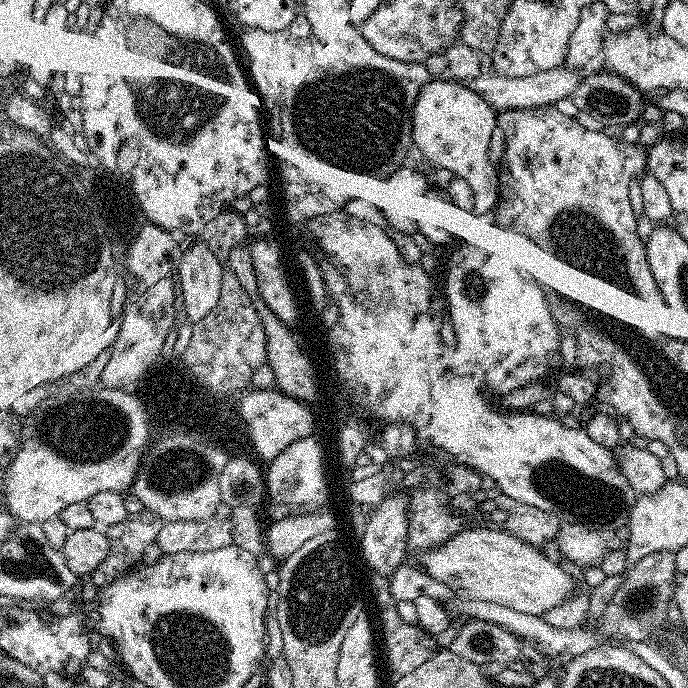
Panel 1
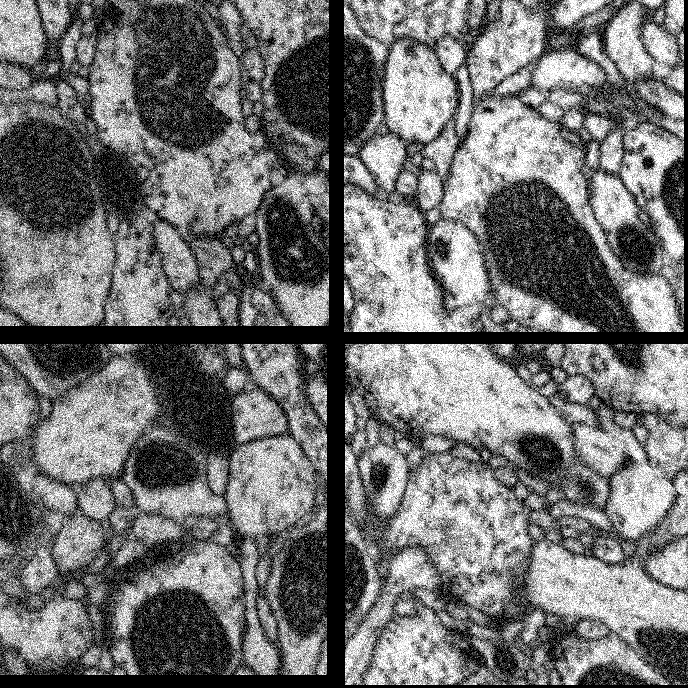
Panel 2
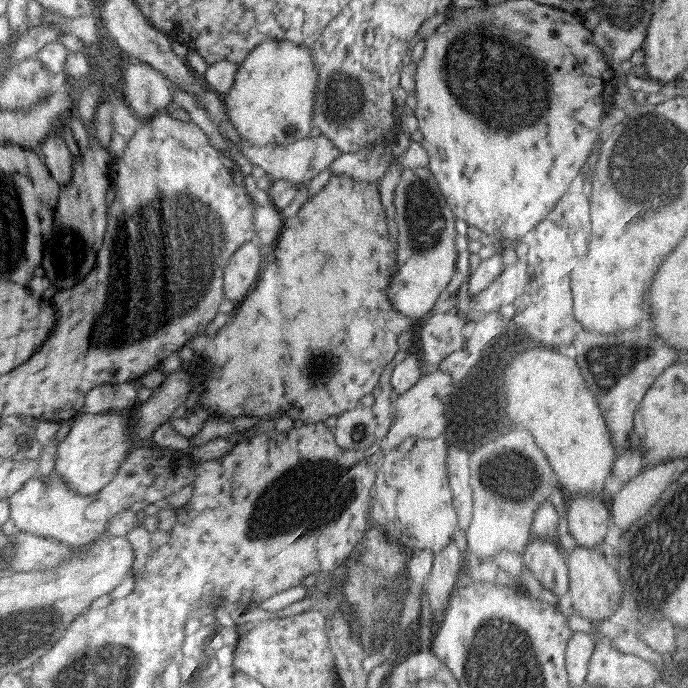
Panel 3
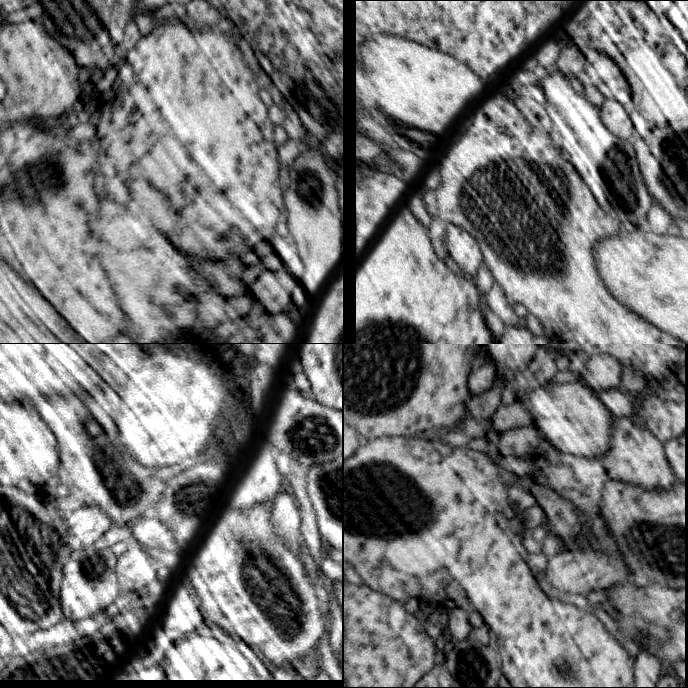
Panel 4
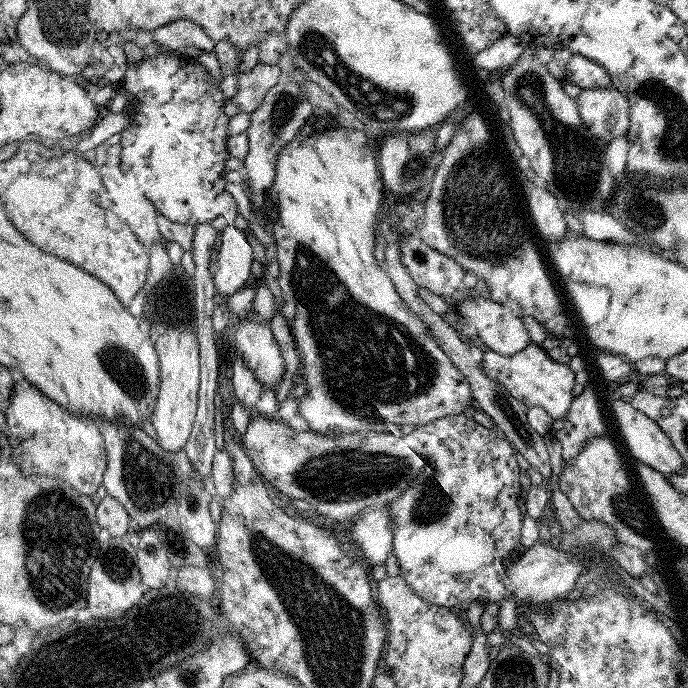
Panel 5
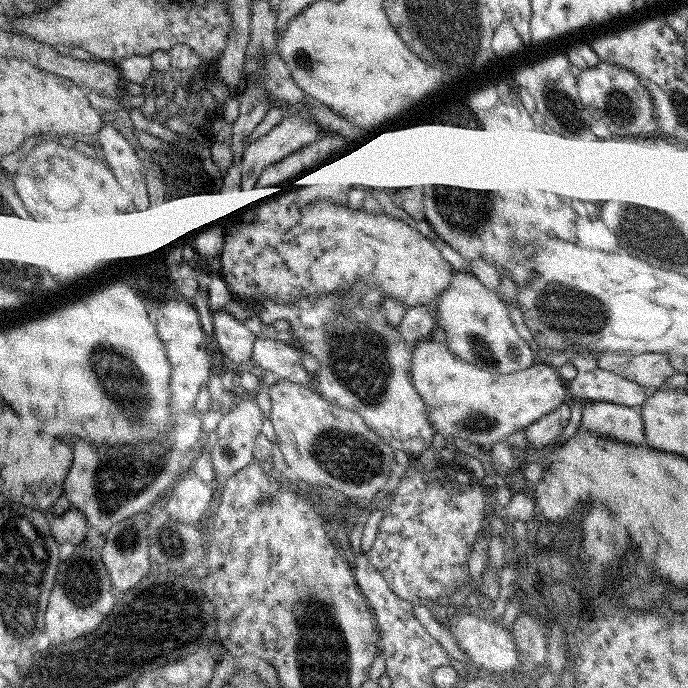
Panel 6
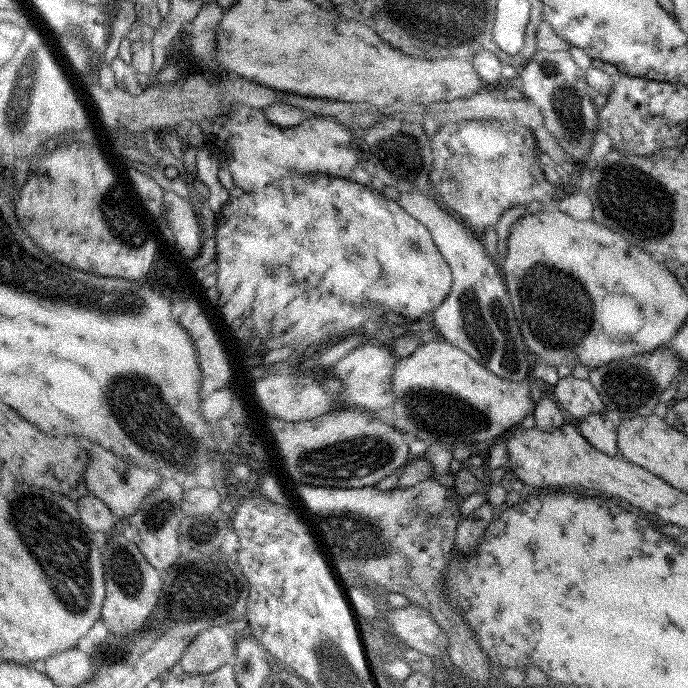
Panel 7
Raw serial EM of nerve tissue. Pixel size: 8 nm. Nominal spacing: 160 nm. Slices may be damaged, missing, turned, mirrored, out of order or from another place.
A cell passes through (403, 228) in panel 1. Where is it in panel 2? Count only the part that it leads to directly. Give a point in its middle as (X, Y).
(384, 155)

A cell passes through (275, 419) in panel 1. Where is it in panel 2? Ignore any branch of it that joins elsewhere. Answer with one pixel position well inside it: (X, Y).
(254, 415)

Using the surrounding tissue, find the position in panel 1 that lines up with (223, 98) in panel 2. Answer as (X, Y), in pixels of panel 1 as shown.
(248, 130)

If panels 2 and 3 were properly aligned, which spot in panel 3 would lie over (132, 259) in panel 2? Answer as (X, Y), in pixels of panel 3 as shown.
(572, 252)

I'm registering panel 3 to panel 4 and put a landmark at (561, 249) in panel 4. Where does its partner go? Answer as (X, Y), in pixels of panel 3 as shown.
(144, 280)

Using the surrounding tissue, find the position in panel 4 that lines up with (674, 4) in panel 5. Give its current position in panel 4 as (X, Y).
(672, 10)

